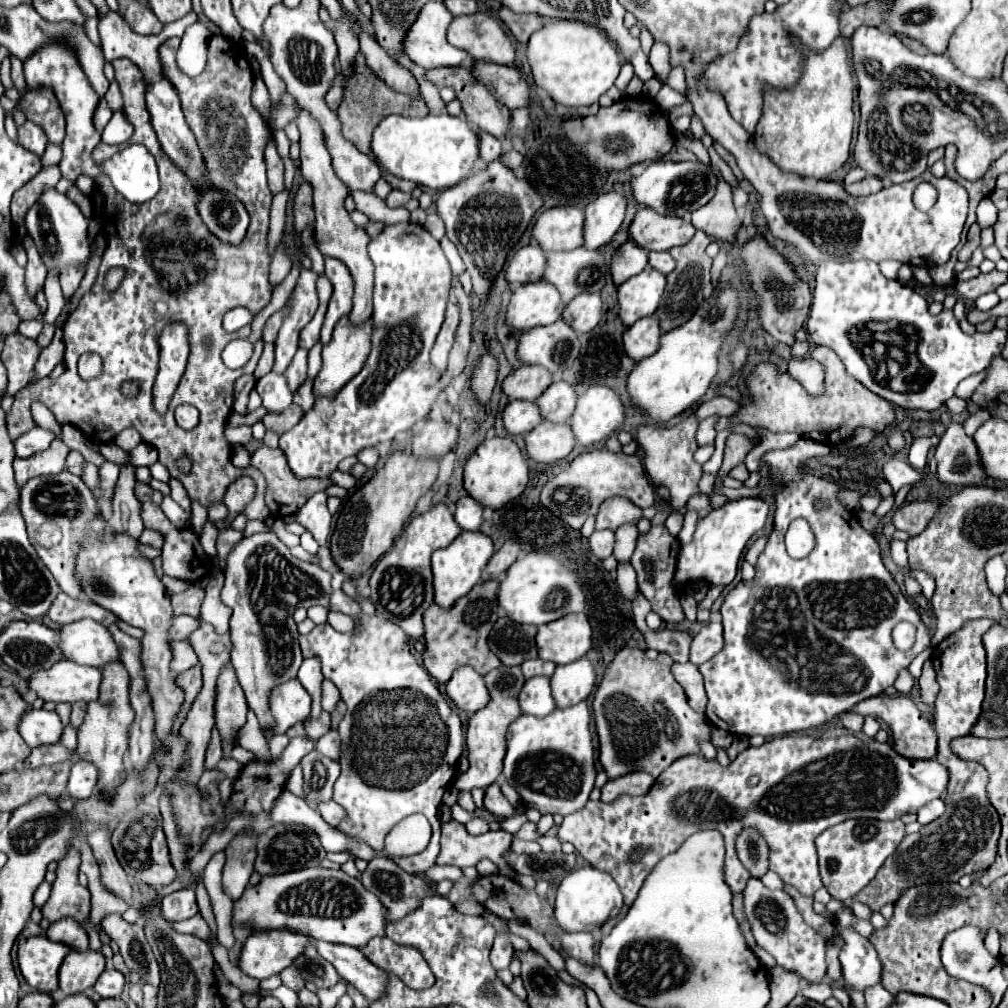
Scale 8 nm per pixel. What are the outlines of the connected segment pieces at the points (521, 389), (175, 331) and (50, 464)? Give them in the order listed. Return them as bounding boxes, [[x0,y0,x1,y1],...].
[[503,365,553,401],[153,323,189,413],[13,439,69,485]]

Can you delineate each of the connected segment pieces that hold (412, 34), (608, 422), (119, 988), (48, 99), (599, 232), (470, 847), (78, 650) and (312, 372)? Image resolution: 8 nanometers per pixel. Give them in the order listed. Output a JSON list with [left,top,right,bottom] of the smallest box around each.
[[405,3,469,69],[571,385,625,447],[95,969,125,997],[14,87,65,143],[585,191,627,249],[437,819,515,877],[61,619,121,669],[309,343,323,377]]

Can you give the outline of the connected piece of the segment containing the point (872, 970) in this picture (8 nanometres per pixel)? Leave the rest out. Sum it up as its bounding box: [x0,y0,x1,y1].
[837,907,881,993]

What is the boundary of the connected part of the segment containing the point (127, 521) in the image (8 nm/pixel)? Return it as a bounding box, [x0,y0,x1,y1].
[109,465,143,537]

